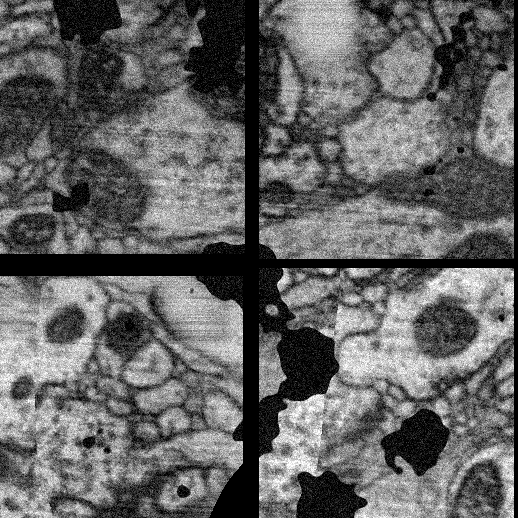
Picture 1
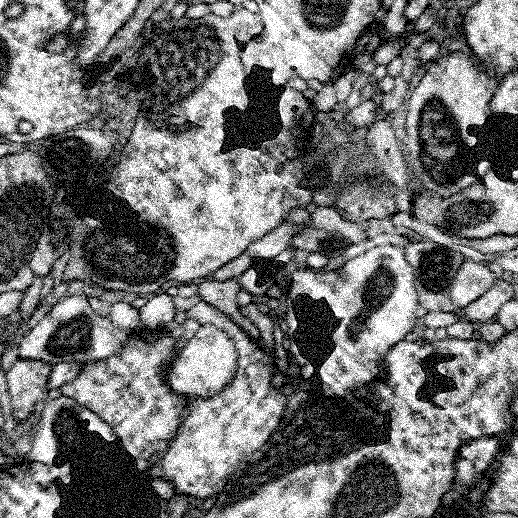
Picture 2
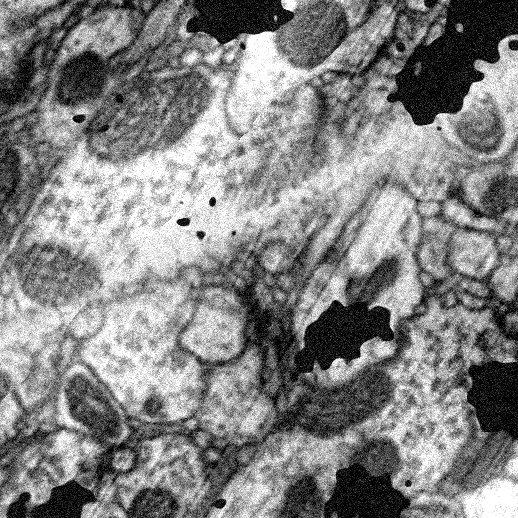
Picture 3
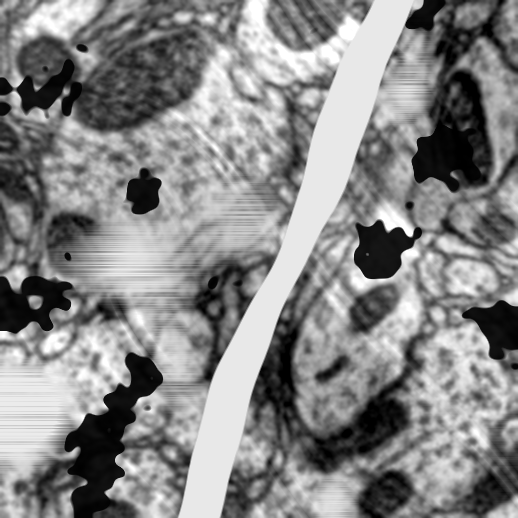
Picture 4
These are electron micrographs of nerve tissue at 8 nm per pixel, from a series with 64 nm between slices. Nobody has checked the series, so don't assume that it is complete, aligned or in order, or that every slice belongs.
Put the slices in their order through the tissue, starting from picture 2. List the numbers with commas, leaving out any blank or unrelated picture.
2, 1, 3, 4

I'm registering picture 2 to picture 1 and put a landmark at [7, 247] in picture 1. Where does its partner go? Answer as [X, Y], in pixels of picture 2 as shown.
[47, 367]

